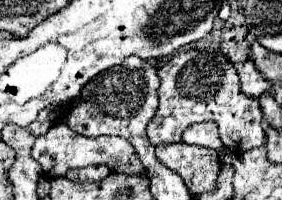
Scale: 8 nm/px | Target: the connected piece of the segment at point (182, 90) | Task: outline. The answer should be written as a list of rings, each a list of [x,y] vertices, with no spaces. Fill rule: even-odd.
[[[196,49],[176,53],[160,67],[158,75],[162,79],[158,87],[160,107],[148,125],[148,139],[152,141],[152,145],[178,143],[182,139],[184,129],[204,119],[212,119],[218,123],[222,143],[236,153],[244,153],[266,143],[260,105],[256,99],[246,97],[240,91],[238,71],[226,55],[218,51],[208,53]]]

